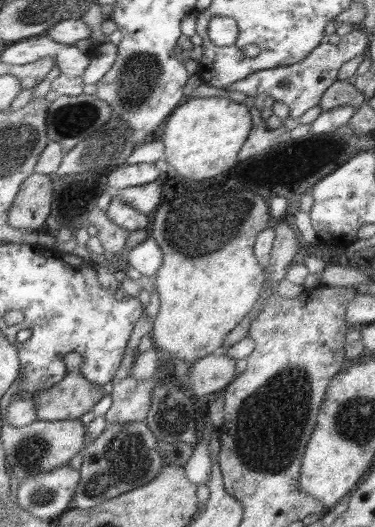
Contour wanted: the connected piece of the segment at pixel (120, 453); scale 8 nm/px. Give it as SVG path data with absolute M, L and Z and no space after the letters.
M143 422L108 424L108 427L98 435L96 440L92 440L87 447L82 449L79 481L71 506L85 510L149 483L164 467L156 450L156 441L150 429Z

